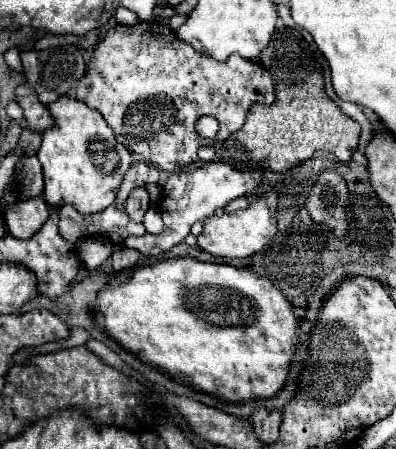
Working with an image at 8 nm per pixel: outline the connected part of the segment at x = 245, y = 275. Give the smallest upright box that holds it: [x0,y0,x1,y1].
[99,257,301,403]

